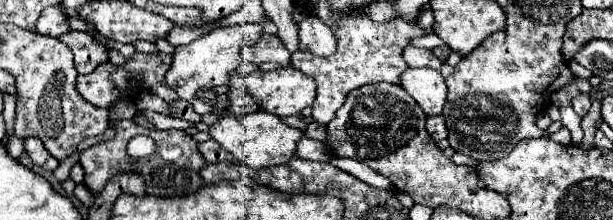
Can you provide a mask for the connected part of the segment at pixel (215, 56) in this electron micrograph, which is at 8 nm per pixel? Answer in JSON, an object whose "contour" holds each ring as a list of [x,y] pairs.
{"contour":[[[239,24],[239,26],[225,26],[209,32],[207,36],[193,40],[187,46],[177,46],[173,64],[163,80],[165,86],[171,86],[179,98],[185,98],[196,113],[203,115],[213,111],[213,107],[206,105],[196,97],[197,90],[201,88],[211,88],[211,86],[225,86],[229,82],[229,76],[235,68],[241,66],[241,48],[247,44],[253,44],[259,40],[259,34],[263,32],[261,26],[257,24]]]}

